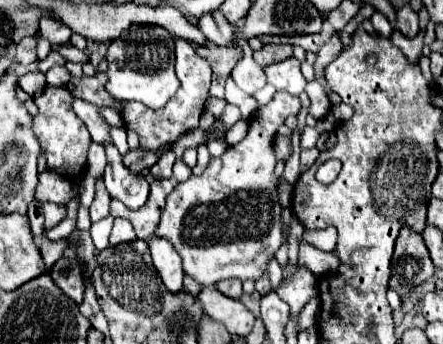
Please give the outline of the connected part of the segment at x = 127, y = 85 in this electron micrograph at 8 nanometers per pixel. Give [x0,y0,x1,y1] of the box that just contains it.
[106,25,180,109]

